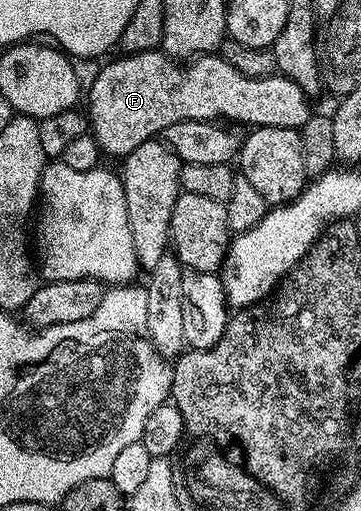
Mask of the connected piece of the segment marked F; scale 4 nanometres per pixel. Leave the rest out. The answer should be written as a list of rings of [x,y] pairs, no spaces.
[[[161,49],[149,50],[148,52],[140,52],[139,54],[123,53],[122,58],[118,58],[115,62],[110,62],[98,75],[94,78],[94,83],[90,86],[90,110],[88,109],[88,130],[94,135],[98,142],[99,148],[103,155],[110,156],[115,154],[118,160],[125,158],[128,152],[132,152],[132,148],[140,148],[140,144],[157,139],[159,135],[166,131],[168,124],[180,124],[180,120],[225,120],[230,124],[243,124],[247,122],[247,127],[257,128],[260,126],[275,126],[276,128],[292,128],[301,131],[302,125],[310,119],[312,107],[310,107],[311,99],[302,91],[300,84],[296,84],[292,80],[288,80],[283,74],[275,72],[271,78],[253,78],[252,76],[244,76],[242,72],[236,72],[236,68],[232,68],[232,64],[228,64],[217,53],[211,52],[203,54],[193,60],[183,64],[181,61],[175,60],[169,54]]]

